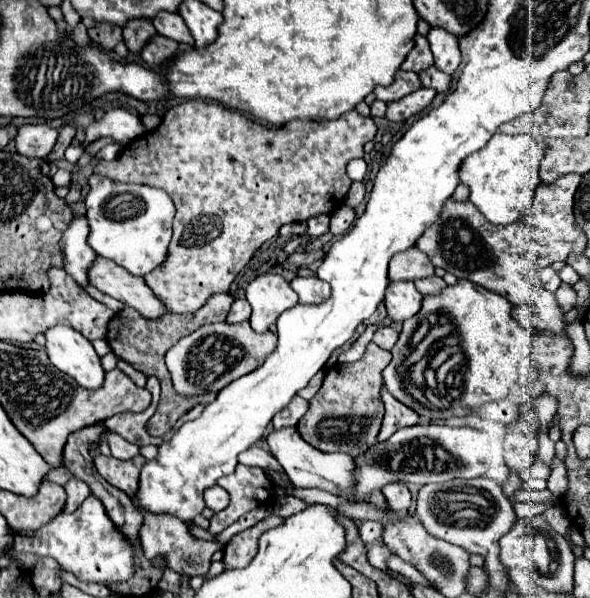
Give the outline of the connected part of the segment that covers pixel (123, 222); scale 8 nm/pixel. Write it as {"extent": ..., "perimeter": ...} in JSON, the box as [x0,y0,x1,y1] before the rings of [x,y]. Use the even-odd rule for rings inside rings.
{"extent":[85,175,175,277],"perimeter":[[[91,175],[89,193],[85,197],[89,237],[87,243],[97,255],[115,261],[133,275],[143,277],[163,263],[171,239],[171,221],[175,207],[169,195],[161,189],[145,185],[125,185],[99,175]]]}

